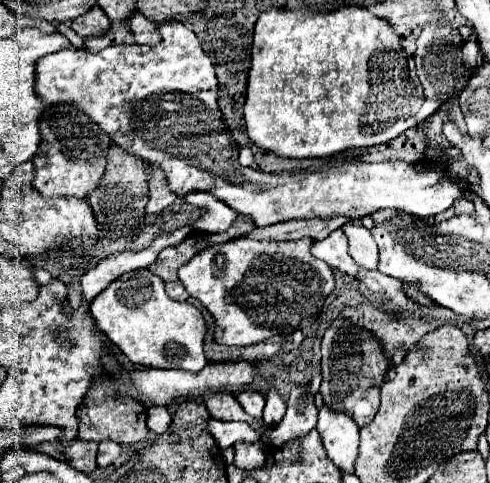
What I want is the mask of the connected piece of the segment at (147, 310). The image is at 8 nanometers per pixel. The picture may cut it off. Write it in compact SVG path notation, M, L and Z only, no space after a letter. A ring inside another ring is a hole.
M133 270L115 280L105 292L101 292L89 306L91 316L101 332L133 362L141 366L155 366L155 368L179 368L179 370L201 370L207 360L203 354L203 340L207 332L207 324L203 314L187 302L173 302L165 290L163 282L153 276L149 270Z

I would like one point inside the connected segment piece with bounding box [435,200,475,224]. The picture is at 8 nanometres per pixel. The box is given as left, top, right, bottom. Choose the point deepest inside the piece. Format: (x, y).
(458, 208)

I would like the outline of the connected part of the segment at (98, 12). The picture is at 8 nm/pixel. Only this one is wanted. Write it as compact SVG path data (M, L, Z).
M93 6L91 10L87 10L83 16L75 18L71 22L71 28L81 34L83 38L91 38L91 36L101 36L111 28L109 18L105 16L105 12L99 6Z

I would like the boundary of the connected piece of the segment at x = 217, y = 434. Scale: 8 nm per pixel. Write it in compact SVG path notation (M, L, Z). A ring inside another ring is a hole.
M209 420L209 432L217 440L219 448L225 450L233 446L239 440L245 440L249 444L261 442L259 434L247 424L247 422L219 422L219 420Z

